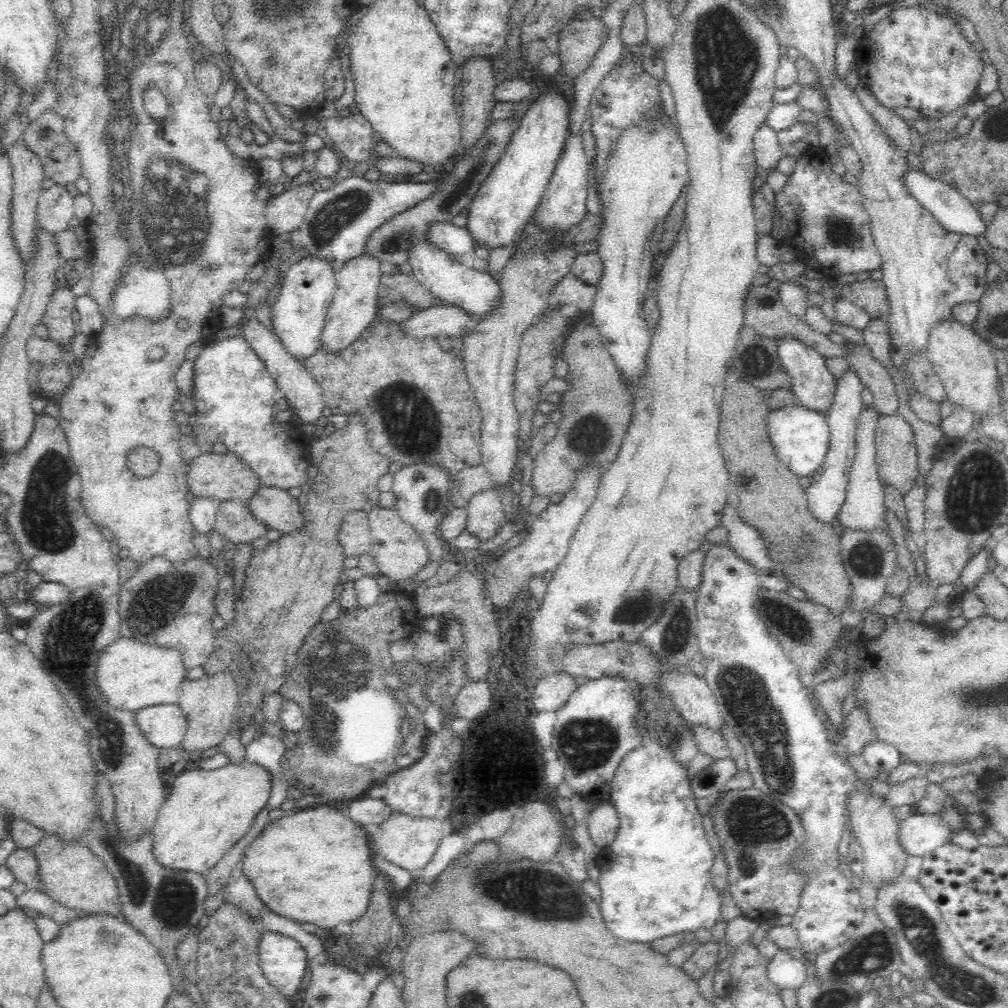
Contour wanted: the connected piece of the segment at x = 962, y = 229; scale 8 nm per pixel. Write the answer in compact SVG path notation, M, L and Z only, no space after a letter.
M908 170L904 176L906 186L910 188L910 194L918 198L927 209L935 215L935 219L946 229L959 234L971 237L984 237L987 233L989 223L983 219L978 208L968 200L962 193L945 185L940 181L933 181L924 170Z

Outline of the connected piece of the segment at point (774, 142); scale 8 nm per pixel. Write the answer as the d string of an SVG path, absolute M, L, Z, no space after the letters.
M764 124L755 134L755 157L759 170L764 174L765 170L774 170L778 161L785 155L785 149L781 146L777 132Z

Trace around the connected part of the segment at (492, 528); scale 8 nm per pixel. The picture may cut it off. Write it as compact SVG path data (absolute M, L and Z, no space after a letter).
M484 489L475 494L467 506L466 531L480 544L492 540L498 534L500 526L507 523L500 500L494 489Z

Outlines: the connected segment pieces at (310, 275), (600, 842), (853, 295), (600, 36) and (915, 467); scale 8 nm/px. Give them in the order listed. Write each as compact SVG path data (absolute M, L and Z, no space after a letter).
M309 256L290 266L282 283L282 290L272 304L270 322L272 333L292 360L303 364L321 349L321 334L334 290L334 273L322 259Z
M599 802L586 816L590 837L597 848L609 846L619 828L619 817L615 806L610 802Z
M862 280L841 288L842 298L862 308L871 319L878 319L892 340L892 324L889 318L892 316L892 301L888 299L888 288L884 280Z
M601 17L573 18L559 32L559 55L562 76L576 78L591 66L600 47L609 39L609 26Z
M882 415L877 425L877 470L885 486L896 488L904 496L922 475L919 467L919 455L915 445L913 428L902 415Z

